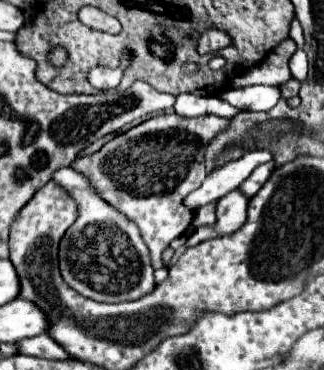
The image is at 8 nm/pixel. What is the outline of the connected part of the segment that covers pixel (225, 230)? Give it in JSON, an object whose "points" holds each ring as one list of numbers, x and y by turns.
{"points":[[234,188,232,192,228,192,226,196,222,196,218,200,216,224,202,226,193,233,190,232,186,247,192,247,202,241,236,232,246,222,246,208,248,208,248,198,240,192,240,188]]}

